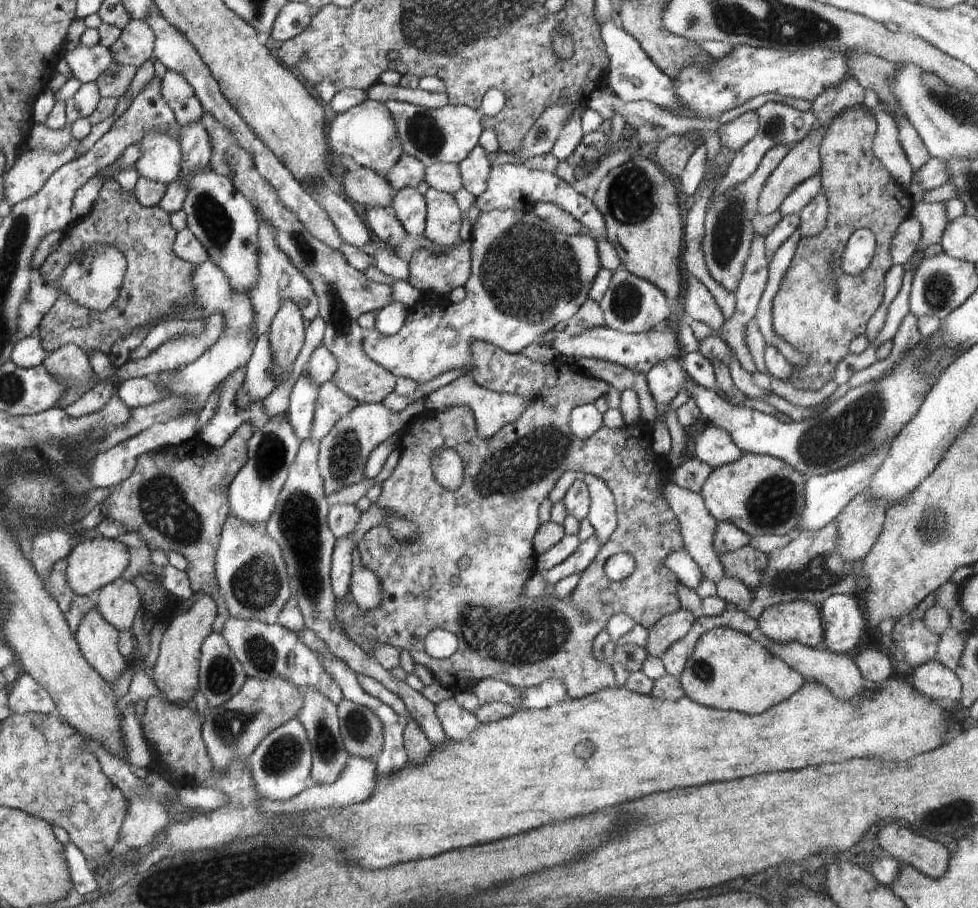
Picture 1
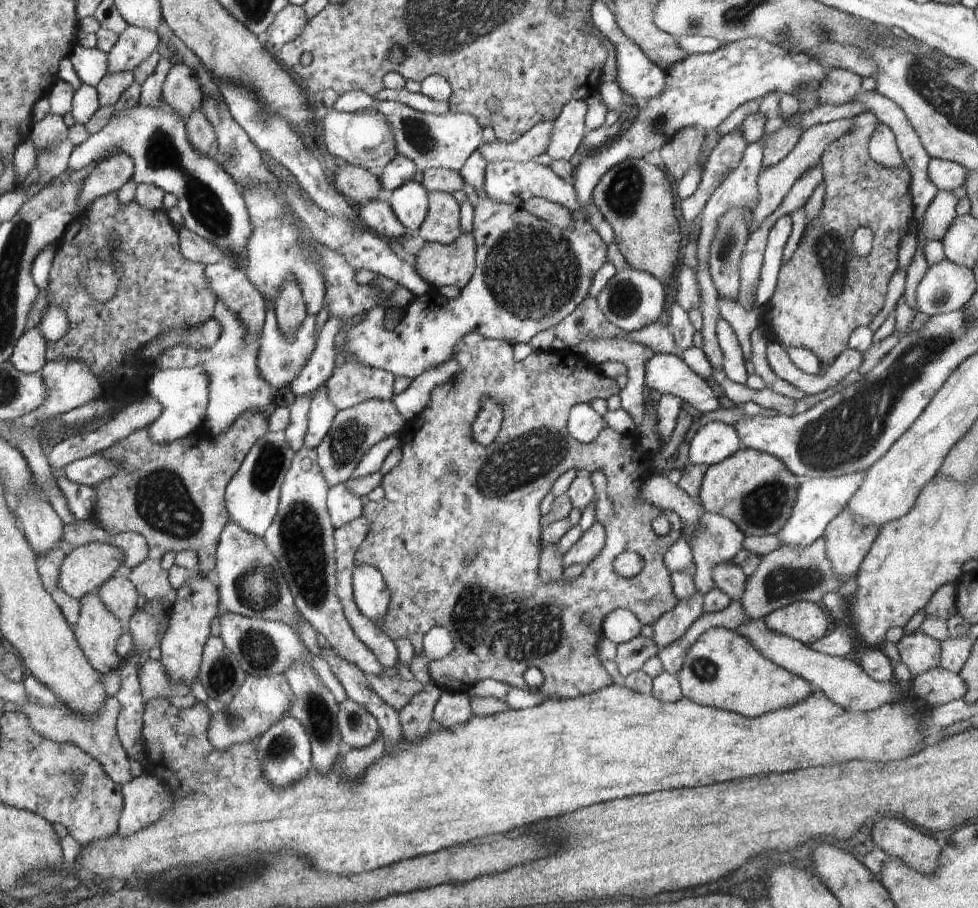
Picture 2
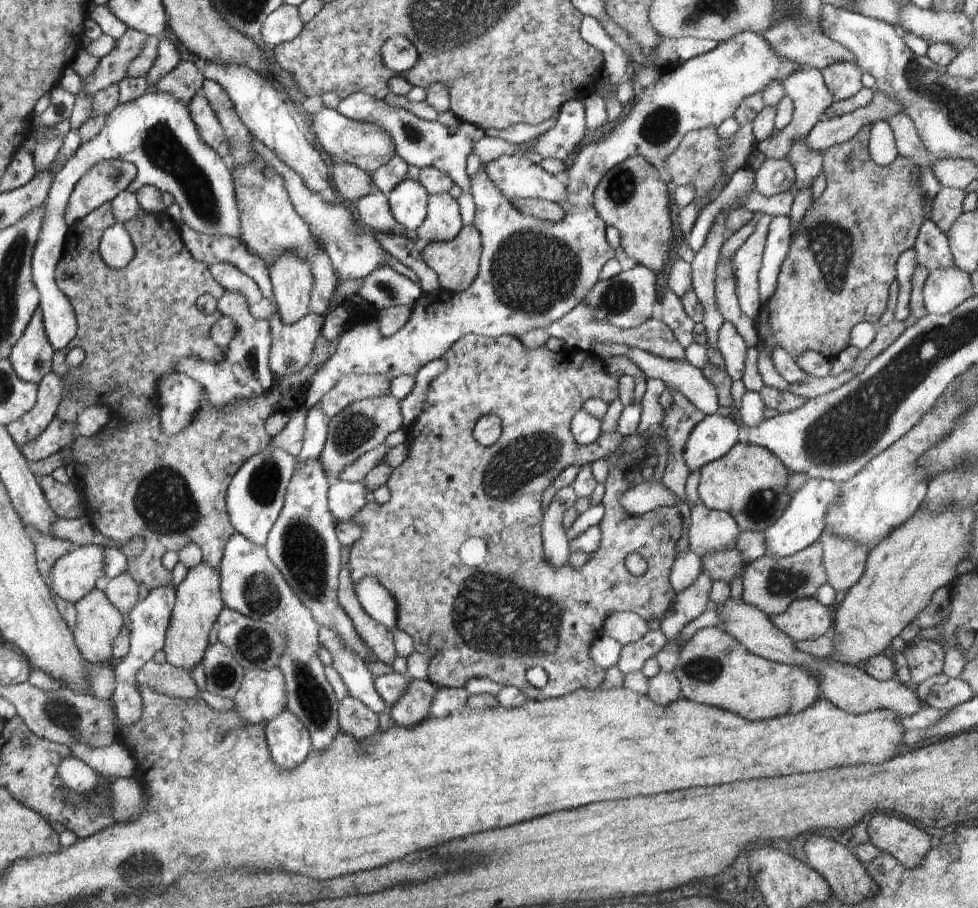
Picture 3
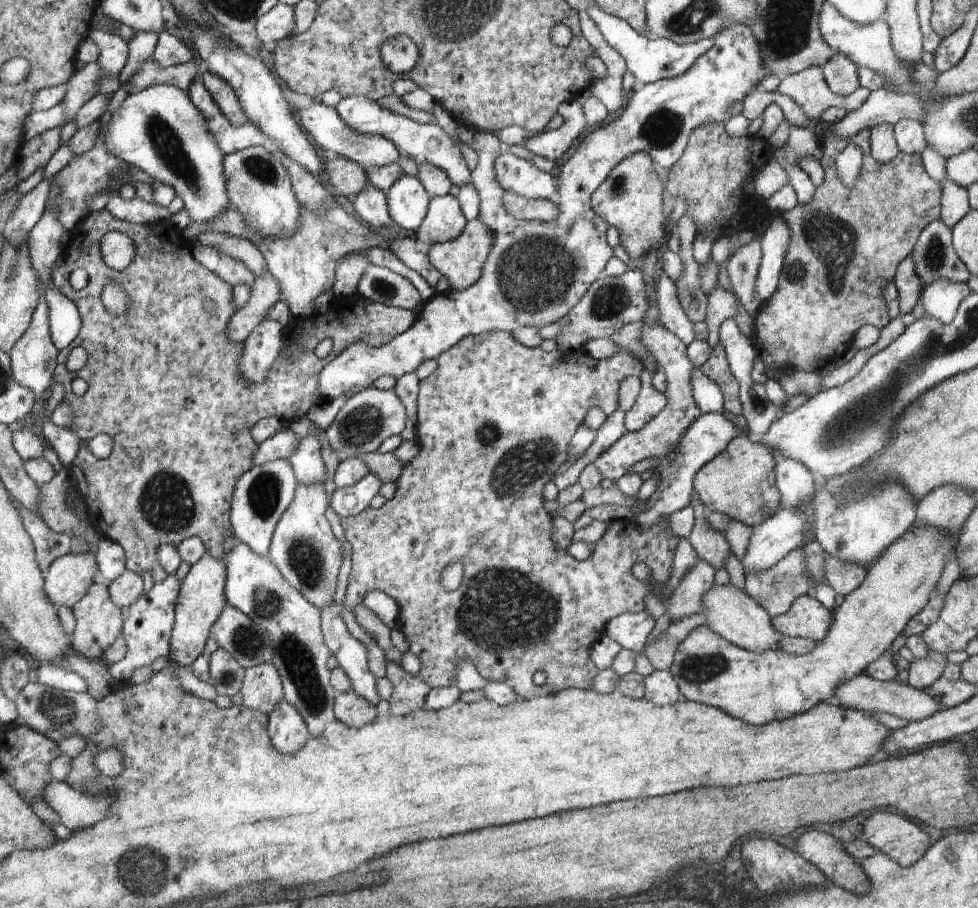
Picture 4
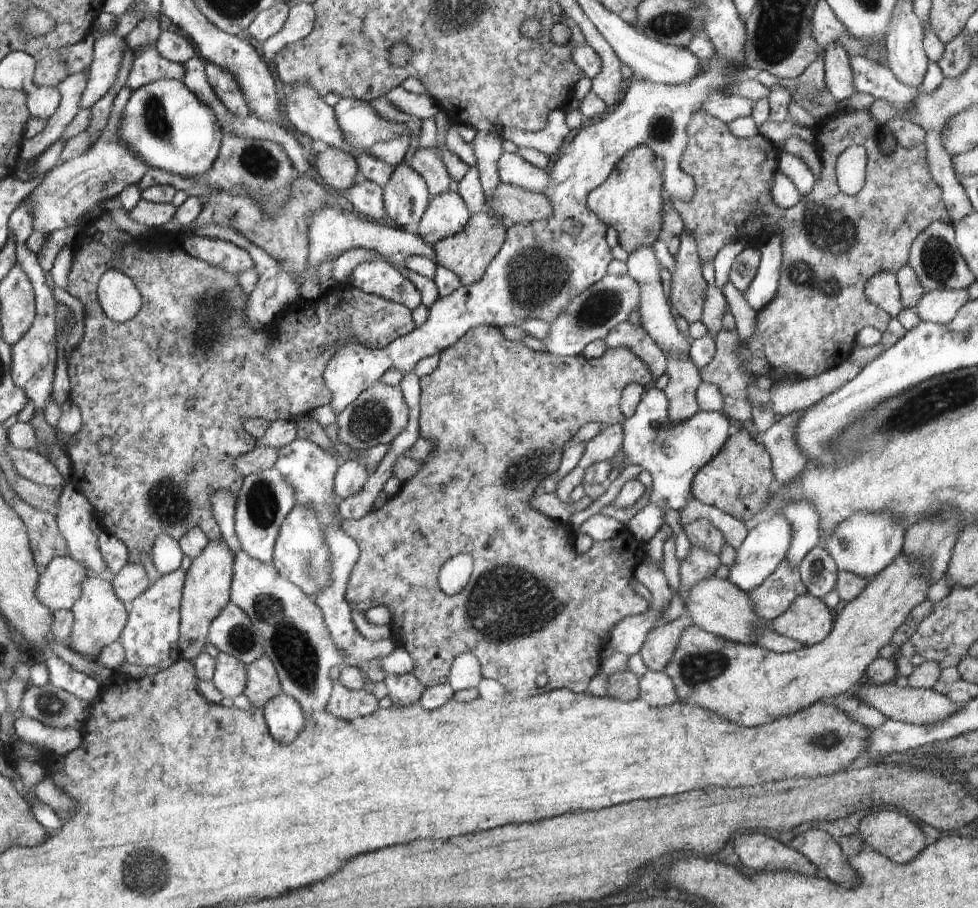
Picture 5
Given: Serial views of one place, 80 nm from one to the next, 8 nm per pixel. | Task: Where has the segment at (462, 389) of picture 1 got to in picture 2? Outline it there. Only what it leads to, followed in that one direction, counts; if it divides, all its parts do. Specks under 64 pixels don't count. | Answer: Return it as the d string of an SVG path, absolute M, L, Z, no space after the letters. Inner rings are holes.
M484 397L479 403L472 434L476 442L486 446L494 442L501 432L505 408L496 397Z

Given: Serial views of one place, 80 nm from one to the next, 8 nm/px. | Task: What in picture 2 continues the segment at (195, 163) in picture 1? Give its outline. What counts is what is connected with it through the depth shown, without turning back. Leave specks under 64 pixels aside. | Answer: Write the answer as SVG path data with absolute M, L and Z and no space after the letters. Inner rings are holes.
M201 108L189 116L185 129L187 141L199 155L213 159L218 154L216 133Z

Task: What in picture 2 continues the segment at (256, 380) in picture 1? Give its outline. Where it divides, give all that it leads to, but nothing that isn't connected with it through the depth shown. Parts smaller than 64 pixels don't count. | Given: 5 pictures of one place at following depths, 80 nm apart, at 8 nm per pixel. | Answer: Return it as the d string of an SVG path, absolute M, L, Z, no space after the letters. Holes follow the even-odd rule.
M270 302L266 306L261 339L259 340L258 356L256 359L258 374L260 378L275 389L280 389L288 382L292 382L301 371L301 368L307 363L312 351L316 346L316 321L315 317L306 315L302 326L298 329L297 339L294 342L288 342L278 330L278 324L275 315L275 303Z

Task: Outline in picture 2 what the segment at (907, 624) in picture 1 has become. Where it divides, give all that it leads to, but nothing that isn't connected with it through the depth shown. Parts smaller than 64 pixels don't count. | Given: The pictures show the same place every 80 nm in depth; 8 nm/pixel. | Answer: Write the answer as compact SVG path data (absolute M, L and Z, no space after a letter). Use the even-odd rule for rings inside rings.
M904 628L903 637L900 638L898 643L896 643L896 648L900 654L901 661L908 666L911 676L915 677L919 674L925 673L931 668L939 666L940 660L940 642L926 635L920 628L912 633L905 633Z

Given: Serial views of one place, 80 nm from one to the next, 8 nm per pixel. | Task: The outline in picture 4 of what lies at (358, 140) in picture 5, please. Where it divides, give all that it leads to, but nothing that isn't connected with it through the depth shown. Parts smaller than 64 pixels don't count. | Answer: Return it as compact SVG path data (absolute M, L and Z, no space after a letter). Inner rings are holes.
M362 95L342 97L335 109L338 111L340 118L350 128L359 133L368 133L387 138L396 145L400 156L412 158L418 165L430 163L441 168L452 181L452 184L461 187L471 182L471 170L467 167L459 146L437 121L434 123L413 121L407 116L383 109L377 101Z

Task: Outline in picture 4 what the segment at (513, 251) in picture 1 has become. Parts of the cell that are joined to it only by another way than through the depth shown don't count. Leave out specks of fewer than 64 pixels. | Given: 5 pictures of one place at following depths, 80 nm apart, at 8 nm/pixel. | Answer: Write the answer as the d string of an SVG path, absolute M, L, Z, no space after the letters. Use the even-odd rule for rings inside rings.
M737 24L733 27L729 27L725 31L722 31L720 34L717 34L714 38L714 46L706 51L702 56L699 56L696 59L696 62L688 68L686 72L683 72L681 75L669 78L662 79L653 83L638 84L627 97L626 108L616 120L610 122L610 124L596 128L594 132L588 134L584 141L576 148L576 152L562 164L559 168L559 176L557 178L558 183L558 194L559 202L557 205L559 210L559 216L556 217L552 222L538 222L538 221L527 221L524 219L514 218L510 213L507 213L507 210L504 206L502 200L504 189L500 186L498 180L495 177L494 163L497 159L497 156L502 154L505 151L505 146L498 140L494 133L489 133L488 131L475 131L473 136L474 146L477 152L477 165L476 168L471 171L471 182L474 184L474 188L478 193L480 198L479 203L479 212L477 219L480 219L483 222L483 225L491 232L492 237L492 246L490 252L487 254L487 259L483 262L482 272L478 282L475 282L472 286L469 286L467 289L461 291L444 291L443 293L435 292L434 296L427 300L425 303L421 304L421 311L419 315L415 317L412 326L406 330L405 333L400 333L394 340L387 342L384 346L371 346L371 344L366 339L358 339L355 343L350 343L344 350L336 357L333 358L324 368L320 371L318 375L317 392L320 395L328 398L339 397L341 394L347 395L352 393L353 395L367 389L372 386L380 376L384 374L390 374L394 378L405 375L406 373L414 373L415 370L420 366L424 361L436 359L437 356L440 356L442 352L448 350L450 347L453 347L455 344L458 344L462 338L470 335L481 335L482 333L489 332L500 332L506 331L508 333L513 333L516 329L521 329L522 327L536 327L540 328L552 323L558 323L563 319L569 312L580 302L580 299L583 297L583 294L587 293L587 290L603 276L603 272L606 266L606 263L614 256L613 248L608 245L606 241L606 230L609 226L600 218L591 207L591 196L592 193L606 180L606 177L610 174L610 171L618 164L621 163L627 156L630 156L634 153L643 152L646 153L654 162L658 162L662 168L668 170L672 165L677 163L677 160L682 156L683 150L687 145L687 140L689 139L689 134L698 127L704 126L707 123L722 123L724 122L731 111L733 106L743 100L745 96L748 96L750 93L753 93L757 90L758 83L766 76L769 75L771 70L765 67L764 59L762 58L762 53L759 53L761 46L758 46L758 41L754 38L752 31L746 26Z

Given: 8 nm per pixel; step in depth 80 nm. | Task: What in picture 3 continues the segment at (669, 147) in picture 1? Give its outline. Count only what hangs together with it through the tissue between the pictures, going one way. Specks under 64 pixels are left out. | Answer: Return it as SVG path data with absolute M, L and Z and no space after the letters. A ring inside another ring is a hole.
M696 129L686 133L682 137L678 148L673 153L670 153L669 157L665 158L665 169L670 174L672 182L677 186L694 185L694 199L699 202L701 210L704 205L708 204L705 202L707 194L721 177L721 156L726 145L729 145L729 140L720 138L716 129Z

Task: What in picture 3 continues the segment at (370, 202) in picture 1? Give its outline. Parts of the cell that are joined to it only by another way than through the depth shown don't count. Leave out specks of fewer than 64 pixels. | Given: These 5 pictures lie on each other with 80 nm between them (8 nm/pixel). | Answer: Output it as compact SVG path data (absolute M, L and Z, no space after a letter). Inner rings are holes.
M338 162L332 168L333 188L340 196L355 203L372 193L375 186L370 174L350 163Z

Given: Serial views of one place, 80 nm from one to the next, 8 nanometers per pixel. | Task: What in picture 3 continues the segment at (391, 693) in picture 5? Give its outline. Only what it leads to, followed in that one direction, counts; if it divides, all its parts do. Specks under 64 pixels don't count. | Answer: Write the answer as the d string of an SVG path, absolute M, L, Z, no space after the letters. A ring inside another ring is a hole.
M348 563L341 564L337 599L345 610L347 617L352 621L361 640L376 654L380 661L395 666L397 653L393 633L390 629L370 618L361 607L355 595ZM411 680L403 697L390 709L393 722L401 728L413 728L430 718L430 706L439 691L439 687L428 680Z

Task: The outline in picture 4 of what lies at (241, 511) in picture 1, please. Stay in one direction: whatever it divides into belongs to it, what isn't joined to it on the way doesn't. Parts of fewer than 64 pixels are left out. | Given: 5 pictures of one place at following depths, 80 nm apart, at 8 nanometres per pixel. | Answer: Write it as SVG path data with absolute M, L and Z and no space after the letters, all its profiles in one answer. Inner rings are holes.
M285 458L254 465L241 474L235 482L229 510L229 521L235 538L245 542L256 554L268 557L275 526L292 502L296 483L293 468Z

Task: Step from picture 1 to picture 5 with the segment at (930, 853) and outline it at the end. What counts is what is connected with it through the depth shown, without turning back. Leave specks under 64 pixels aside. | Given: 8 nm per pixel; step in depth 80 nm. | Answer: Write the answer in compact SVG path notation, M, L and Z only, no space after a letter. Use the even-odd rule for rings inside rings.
M877 811L860 821L859 832L866 846L903 865L926 846L924 833L904 812Z

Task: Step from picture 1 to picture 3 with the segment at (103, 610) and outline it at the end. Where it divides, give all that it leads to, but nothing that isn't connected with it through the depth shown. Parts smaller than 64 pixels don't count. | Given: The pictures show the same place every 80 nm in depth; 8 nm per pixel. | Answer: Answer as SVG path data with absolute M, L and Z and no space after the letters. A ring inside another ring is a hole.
M126 570L124 573L111 578L104 592L110 604L126 617L139 601L138 586L135 578Z

